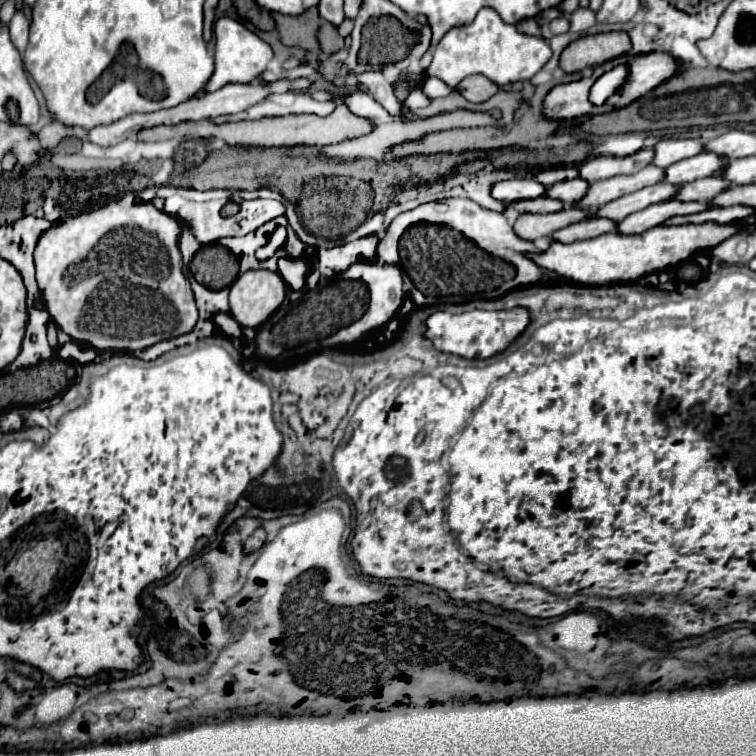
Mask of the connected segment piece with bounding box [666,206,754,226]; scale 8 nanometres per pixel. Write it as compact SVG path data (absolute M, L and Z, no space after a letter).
M726 206L726 208L710 208L700 214L688 214L688 216L674 216L666 224L704 224L704 222L716 222L716 224L736 224L746 220L754 214L752 206Z

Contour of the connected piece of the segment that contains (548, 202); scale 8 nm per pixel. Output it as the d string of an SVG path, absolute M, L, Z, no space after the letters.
M536 198L536 200L524 200L524 202L512 202L514 208L522 212L534 212L534 214L548 214L548 212L558 212L564 210L564 202L552 200L552 198Z

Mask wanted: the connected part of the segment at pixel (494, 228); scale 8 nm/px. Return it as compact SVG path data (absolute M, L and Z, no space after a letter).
M450 198L444 202L428 202L396 216L386 230L386 236L378 244L378 258L384 260L386 264L394 264L398 260L398 266L410 276L410 280L418 288L410 292L413 303L418 307L424 307L439 302L464 304L472 300L500 298L516 286L538 282L542 278L542 270L534 262L530 262L524 254L546 250L546 246L548 238L538 238L538 240L518 238L500 212L480 208L476 202L468 198L458 198L458 200Z

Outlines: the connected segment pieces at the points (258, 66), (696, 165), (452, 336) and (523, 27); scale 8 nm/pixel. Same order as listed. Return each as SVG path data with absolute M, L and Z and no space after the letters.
M222 16L216 24L214 24L214 38L216 38L216 70L212 74L212 78L208 80L206 90L220 90L226 84L238 82L238 84L248 84L252 80L256 80L268 66L268 62L272 60L272 48L260 40L256 34L252 34L250 30L246 30L240 22Z
M702 152L694 158L686 158L686 160L680 160L672 166L668 166L664 182L670 182L670 184L694 182L698 178L706 178L710 174L722 172L726 168L726 164L728 164L728 158L722 158L720 154Z
M512 308L512 310L470 310L462 314L450 312L434 312L426 318L424 338L432 340L432 346L446 354L456 354L462 358L490 358L502 352L518 334L524 332L528 326L530 316L526 308Z
M528 18L528 20L522 20L516 24L516 28L522 32L522 34L530 34L530 36L540 36L540 26L536 24L534 18Z

